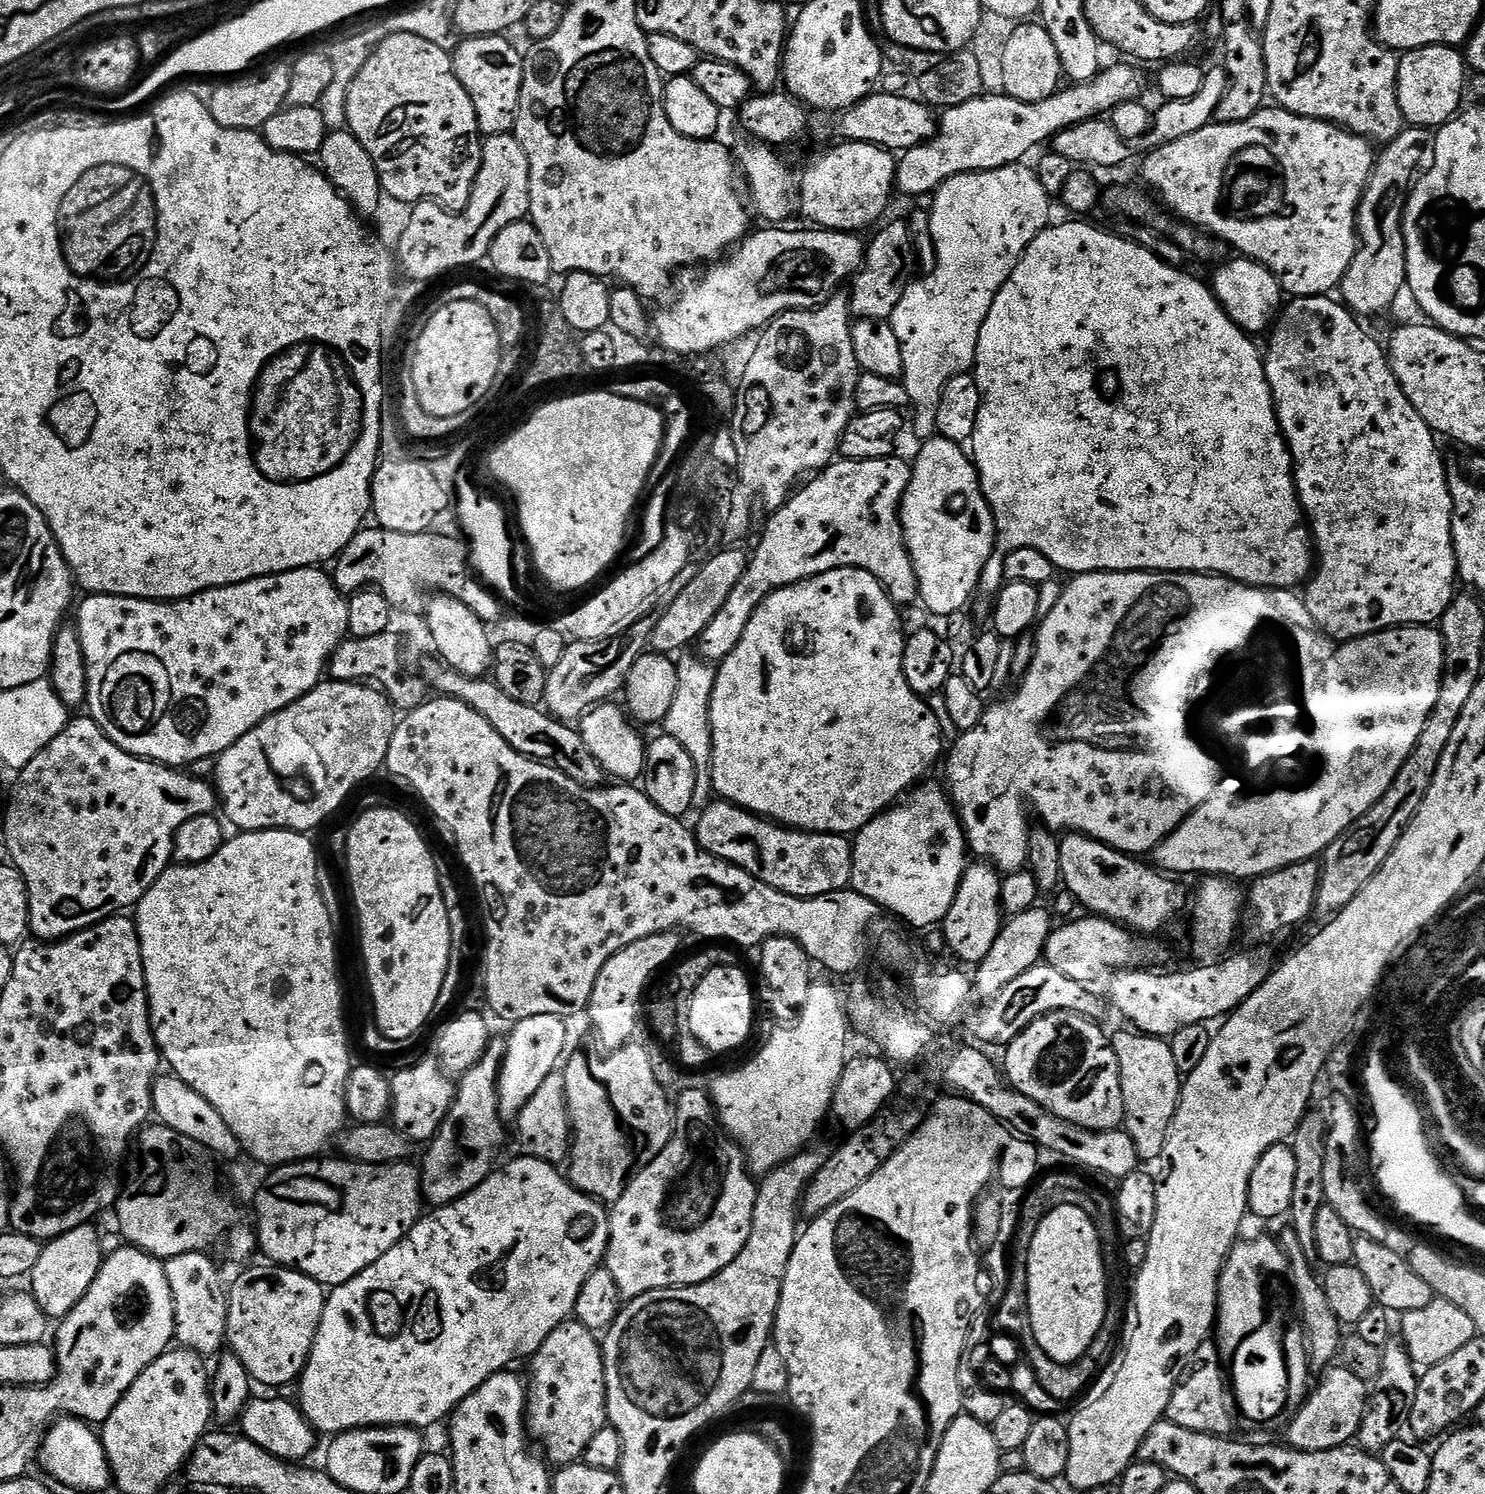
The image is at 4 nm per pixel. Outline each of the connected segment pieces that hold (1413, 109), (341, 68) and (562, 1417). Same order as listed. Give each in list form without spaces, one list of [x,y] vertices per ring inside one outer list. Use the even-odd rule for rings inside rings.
[[[1435,44],[1410,50],[1400,56],[1398,106],[1402,106],[1405,125],[1438,130],[1461,111],[1466,97],[1466,60],[1456,52],[1459,51],[1455,47]]]
[[[420,2],[410,12],[398,12],[394,16],[386,17],[385,20],[378,20],[361,27],[360,33],[355,39],[347,39],[346,43],[330,49],[332,65],[334,66],[334,78],[330,82],[326,94],[322,94],[318,105],[322,114],[322,122],[326,122],[329,130],[340,130],[347,125],[346,98],[354,78],[358,78],[358,70],[362,70],[362,66],[366,66],[372,51],[385,38],[399,32],[414,34],[418,38],[426,38],[426,42],[434,42],[434,46],[442,46],[449,50],[455,49],[458,43],[457,37],[454,35],[454,21],[449,9],[447,7],[444,9],[440,4],[424,4],[424,2]]]
[[[575,1322],[562,1323],[530,1357],[531,1364],[532,1369],[526,1375],[526,1431],[529,1437],[535,1443],[537,1440],[544,1444],[543,1455],[549,1465],[583,1461],[586,1446],[590,1446],[594,1434],[608,1424],[604,1350],[597,1333]]]

